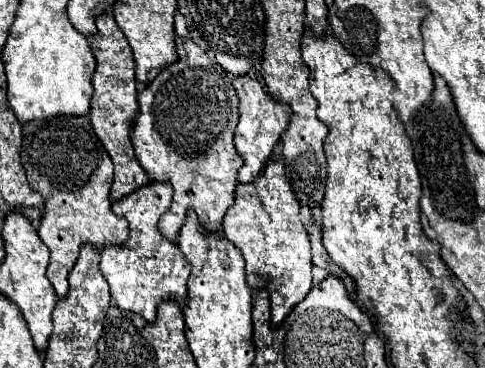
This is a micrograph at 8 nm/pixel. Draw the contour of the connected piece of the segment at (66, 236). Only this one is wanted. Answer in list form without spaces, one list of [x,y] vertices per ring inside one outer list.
[[[63,115],[63,119],[47,119],[47,123],[23,123],[23,151],[21,151],[21,165],[27,171],[27,181],[29,185],[39,191],[45,199],[45,209],[41,215],[41,225],[39,225],[39,237],[41,241],[49,247],[51,251],[51,261],[47,267],[47,279],[55,287],[59,299],[67,295],[67,275],[73,269],[79,249],[83,243],[91,243],[93,247],[105,247],[107,243],[111,245],[121,245],[129,237],[129,227],[123,217],[117,217],[111,211],[111,183],[113,183],[113,161],[109,153],[105,151],[103,143],[95,135],[89,115],[85,117],[73,117],[73,115]]]

